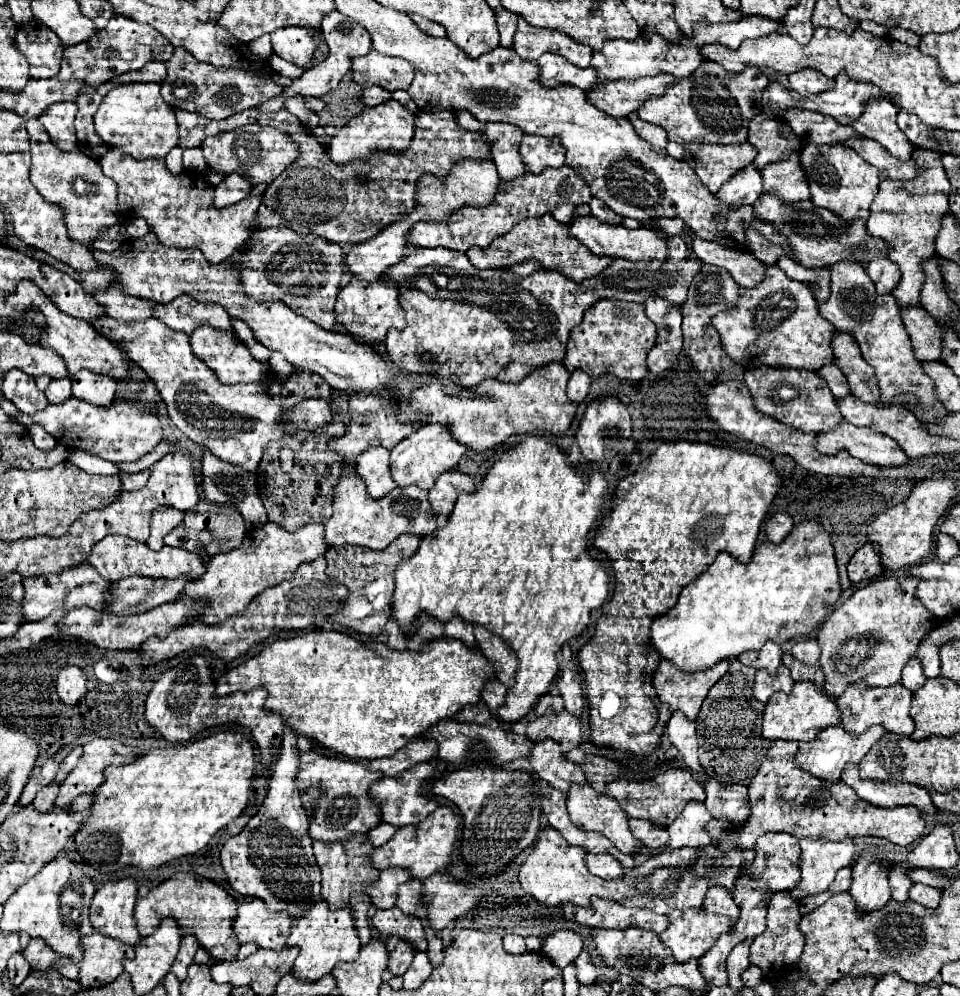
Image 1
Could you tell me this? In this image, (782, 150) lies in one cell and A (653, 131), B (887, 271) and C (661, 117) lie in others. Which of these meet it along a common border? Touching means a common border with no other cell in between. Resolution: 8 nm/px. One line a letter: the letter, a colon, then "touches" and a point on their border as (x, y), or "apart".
A: apart
B: apart
C: touches (749, 123)

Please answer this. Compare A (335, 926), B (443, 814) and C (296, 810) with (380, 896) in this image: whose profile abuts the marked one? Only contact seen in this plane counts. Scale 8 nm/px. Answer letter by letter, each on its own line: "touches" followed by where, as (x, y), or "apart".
A: apart
B: touches (400, 869)
C: apart

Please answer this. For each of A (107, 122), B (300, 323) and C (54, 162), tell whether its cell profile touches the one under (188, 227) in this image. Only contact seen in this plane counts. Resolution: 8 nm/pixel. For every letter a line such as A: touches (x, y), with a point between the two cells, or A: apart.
A: touches (134, 156)
B: touches (185, 248)
C: touches (115, 184)

